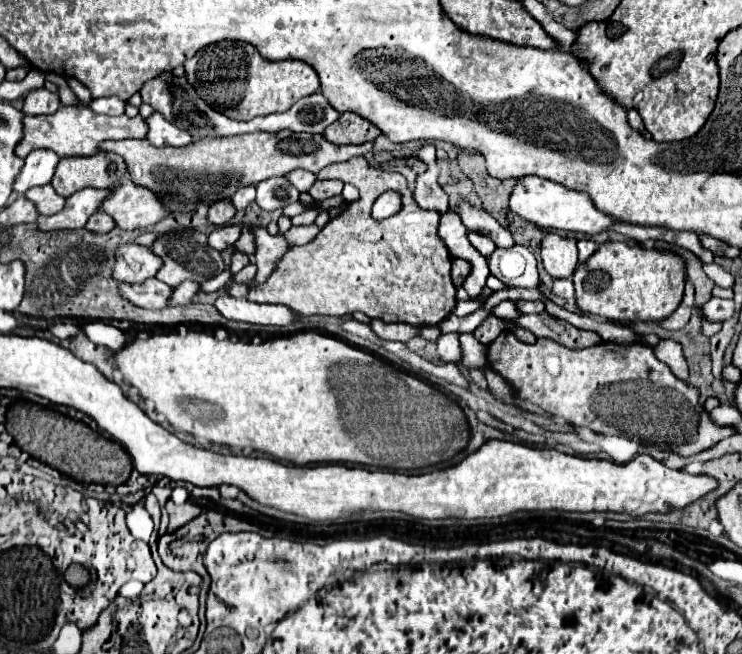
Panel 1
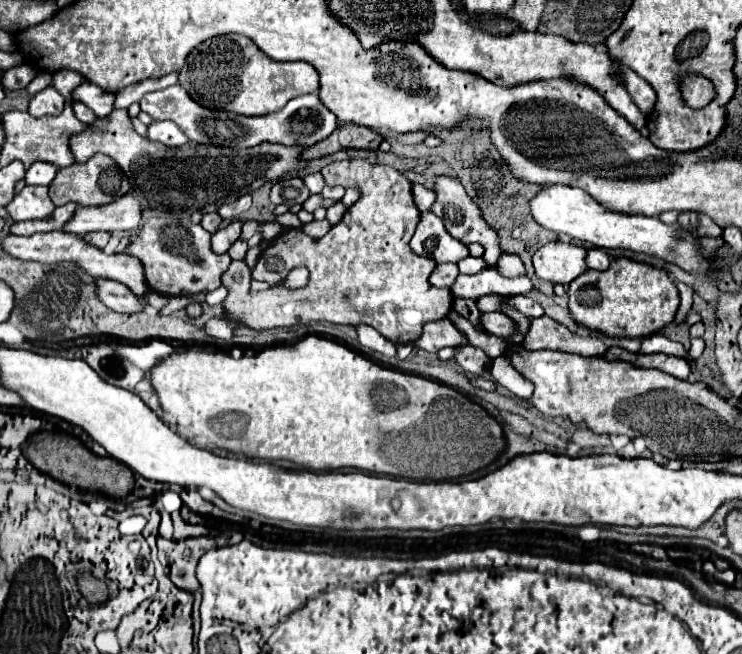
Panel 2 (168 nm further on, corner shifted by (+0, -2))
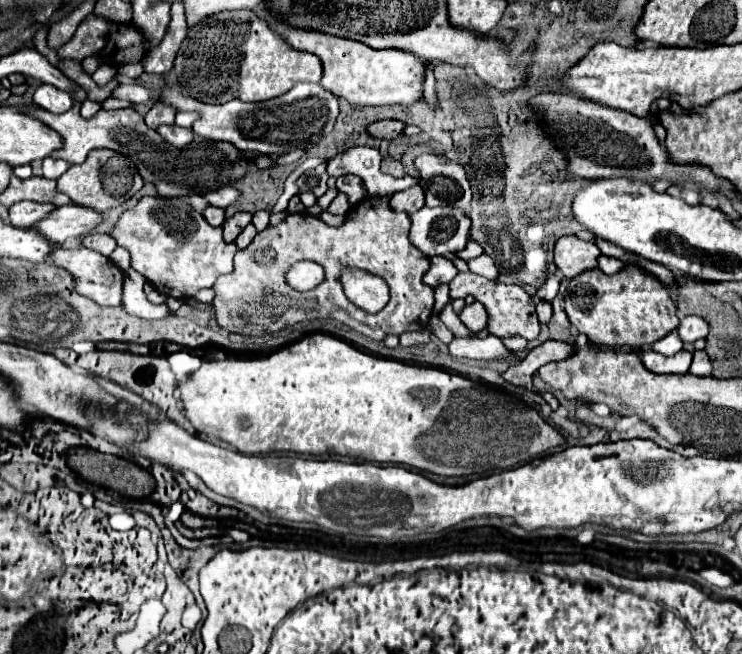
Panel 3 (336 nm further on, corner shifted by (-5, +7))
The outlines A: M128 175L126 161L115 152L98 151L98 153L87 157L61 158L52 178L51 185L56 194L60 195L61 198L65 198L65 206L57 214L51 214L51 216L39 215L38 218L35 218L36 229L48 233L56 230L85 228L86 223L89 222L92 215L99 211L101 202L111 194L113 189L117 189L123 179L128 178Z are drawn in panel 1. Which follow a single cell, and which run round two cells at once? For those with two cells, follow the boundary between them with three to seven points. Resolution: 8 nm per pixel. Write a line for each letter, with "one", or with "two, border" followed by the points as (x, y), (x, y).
A: two, border (111, 191), (109, 189), (88, 187), (80, 189), (65, 198)

